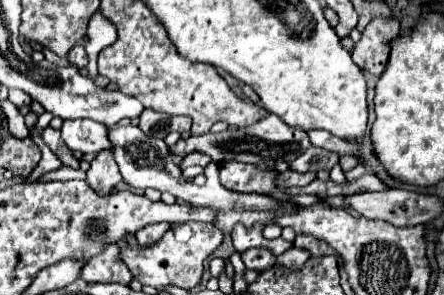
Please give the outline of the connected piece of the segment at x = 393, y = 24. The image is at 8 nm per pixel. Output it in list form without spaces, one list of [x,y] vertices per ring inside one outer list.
[[[378,17],[368,23],[362,39],[354,47],[354,61],[362,71],[380,75],[386,69],[390,43],[400,35],[400,21],[396,17]]]

